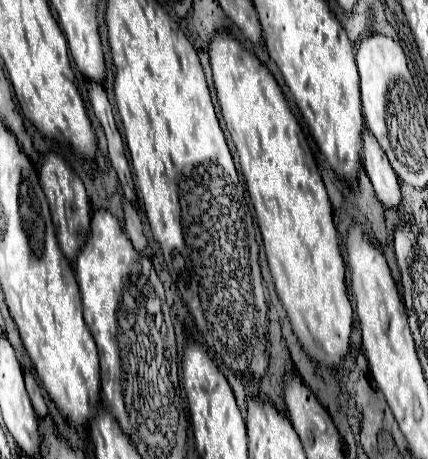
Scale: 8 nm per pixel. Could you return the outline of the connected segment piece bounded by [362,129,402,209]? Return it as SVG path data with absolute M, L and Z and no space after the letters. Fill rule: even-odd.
M364 129L364 133L362 133L362 141L364 141L362 165L364 165L368 179L374 185L376 197L384 207L396 209L402 203L398 177L396 177L394 169L390 167L386 153L382 153L378 141L374 139L374 135L368 133L368 129Z

